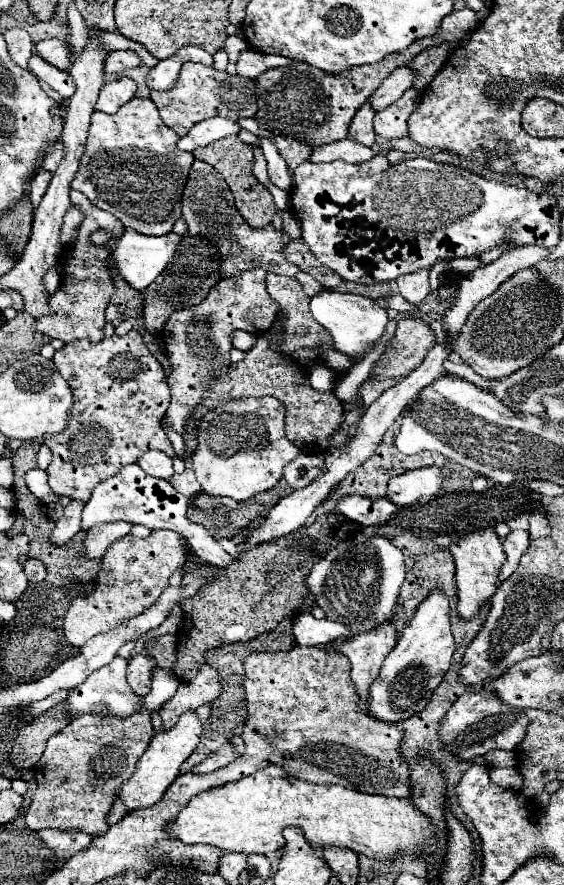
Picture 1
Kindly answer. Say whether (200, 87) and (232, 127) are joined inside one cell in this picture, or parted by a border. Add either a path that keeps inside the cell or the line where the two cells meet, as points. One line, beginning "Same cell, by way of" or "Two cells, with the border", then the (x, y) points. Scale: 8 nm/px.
Two cells, with the border (180, 137), (186, 136), (193, 129), (193, 126), (208, 119), (222, 118), (238, 122)

